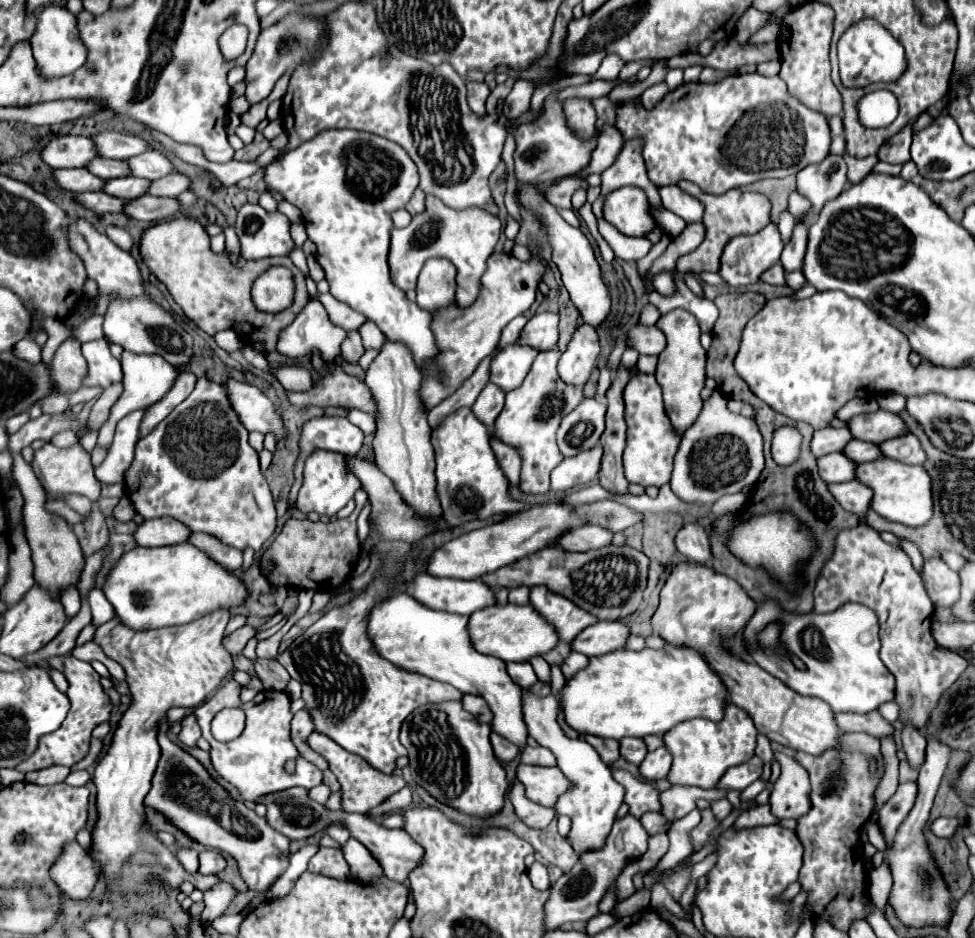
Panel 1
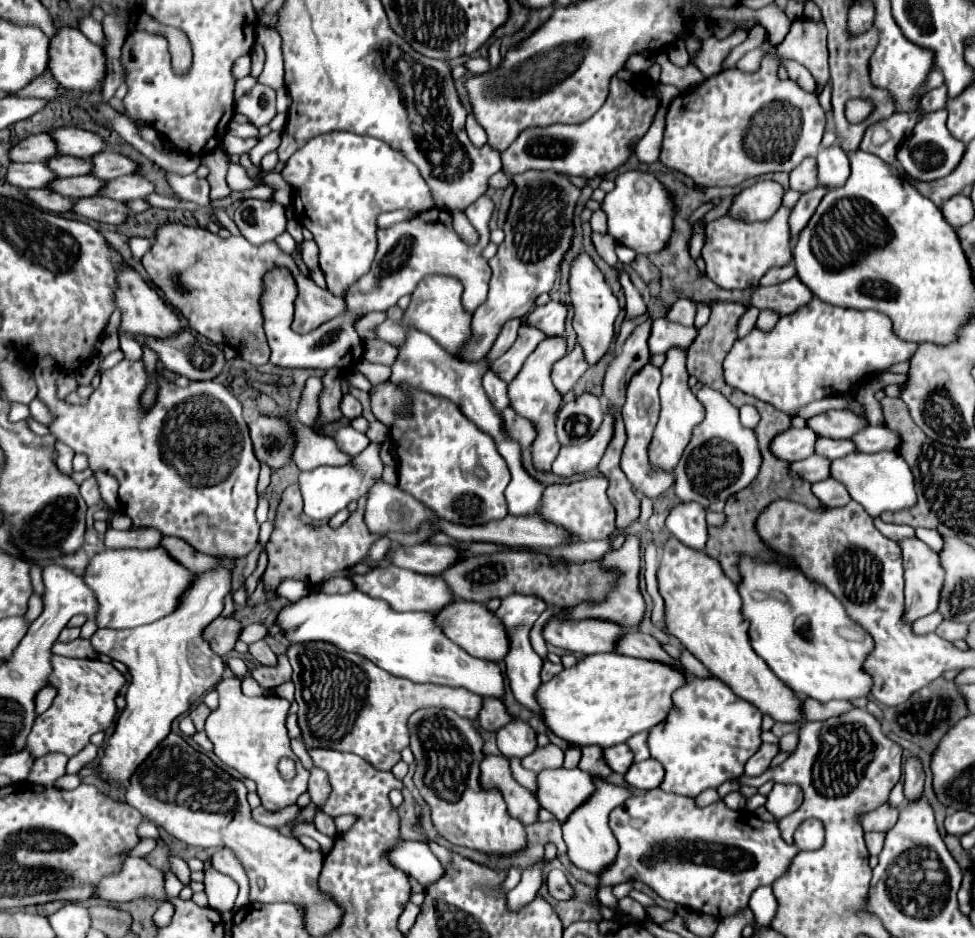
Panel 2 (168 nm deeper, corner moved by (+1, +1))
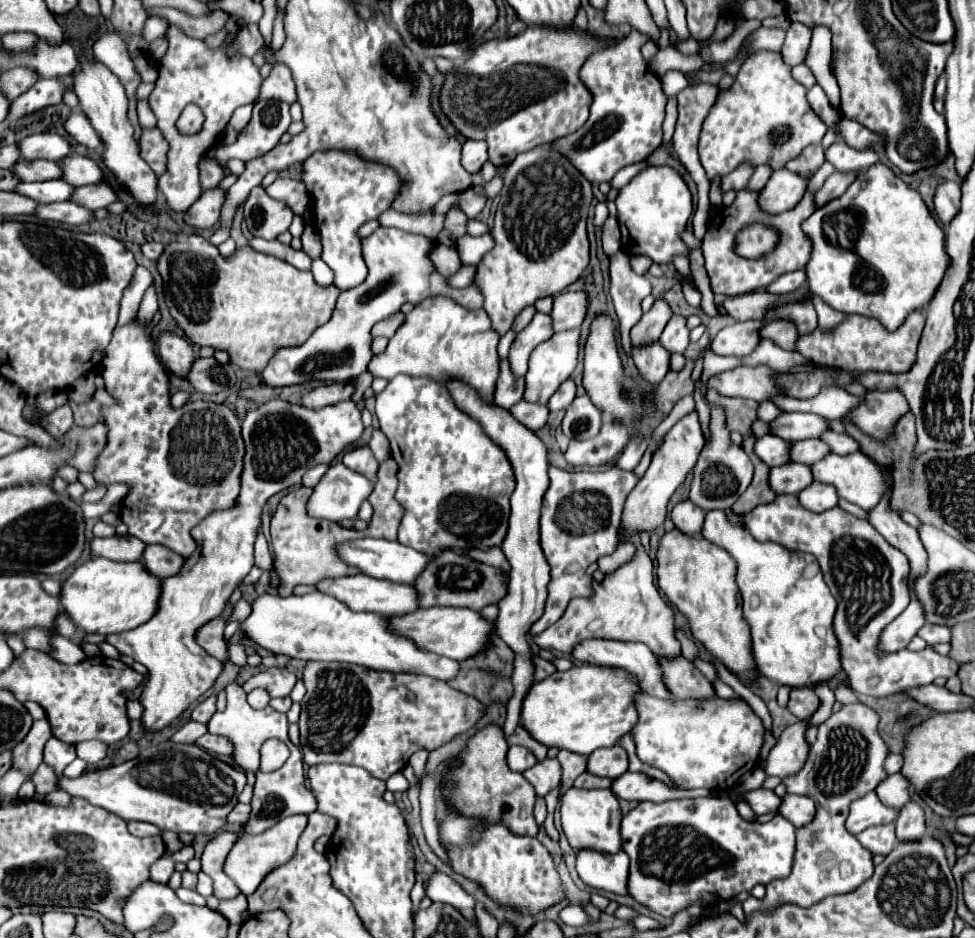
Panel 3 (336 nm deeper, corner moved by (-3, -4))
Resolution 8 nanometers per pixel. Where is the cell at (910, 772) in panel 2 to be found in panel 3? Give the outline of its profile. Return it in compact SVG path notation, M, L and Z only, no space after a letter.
M911 801L903 813L897 817L897 839L899 841L919 841L925 835L925 813L919 803Z

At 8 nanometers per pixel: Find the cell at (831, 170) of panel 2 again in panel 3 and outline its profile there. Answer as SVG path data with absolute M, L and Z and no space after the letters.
M835 141L829 149L825 149L827 161L835 165L837 171L863 171L869 169L869 165L875 165L879 161L879 155L873 149L857 151L851 149L845 141Z

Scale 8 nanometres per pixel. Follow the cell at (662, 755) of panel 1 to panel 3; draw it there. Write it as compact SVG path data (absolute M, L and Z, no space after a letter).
M623 773L617 777L611 785L611 791L627 801L653 801L653 803L663 803L669 799L684 799L706 797L713 794L709 789L675 790L667 787L665 783L651 779L643 773Z

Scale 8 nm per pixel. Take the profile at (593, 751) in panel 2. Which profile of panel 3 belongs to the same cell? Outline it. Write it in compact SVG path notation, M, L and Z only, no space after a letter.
M583 773L575 779L573 787L581 787L581 789L605 789L605 787L611 787L611 779L605 779L605 777L593 777L589 773Z

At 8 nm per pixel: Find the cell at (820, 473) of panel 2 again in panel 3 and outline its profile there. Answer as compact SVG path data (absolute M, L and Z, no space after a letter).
M787 463L769 469L769 485L773 493L801 493L807 485L813 483L811 469L801 463Z

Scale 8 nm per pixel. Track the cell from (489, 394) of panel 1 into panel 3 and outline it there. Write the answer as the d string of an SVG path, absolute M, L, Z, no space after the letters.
M503 359L501 361L501 375L499 375L497 387L495 387L495 403L503 409L511 409L511 405L515 405L523 399L523 393L525 393L525 379L515 377L511 373L509 361Z

